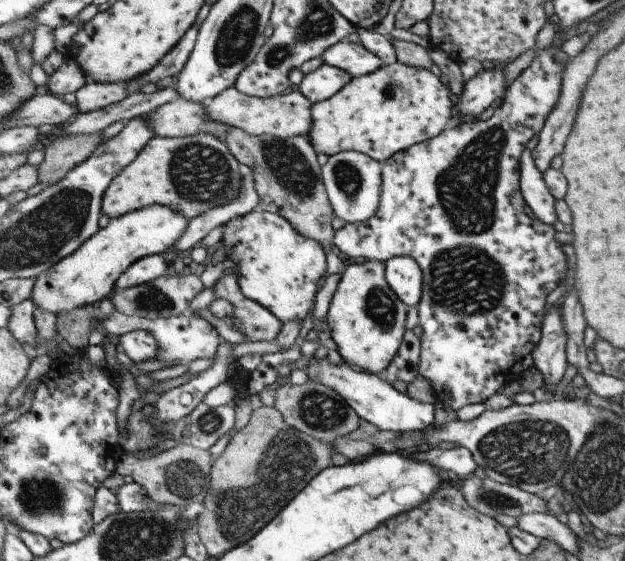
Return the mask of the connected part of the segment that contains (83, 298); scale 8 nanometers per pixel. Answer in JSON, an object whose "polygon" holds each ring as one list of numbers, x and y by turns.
{"polygon":[[152,205,113,218,77,251,36,278,32,299,42,310,57,314,96,306,110,298,117,280,141,258,169,251,187,232,191,221,172,207]]}

